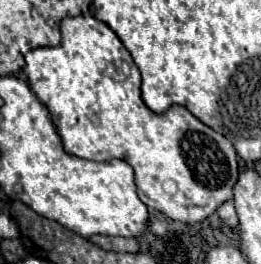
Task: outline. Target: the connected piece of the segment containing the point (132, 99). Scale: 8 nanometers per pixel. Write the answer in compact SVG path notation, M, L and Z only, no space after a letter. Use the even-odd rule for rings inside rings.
M69 16L61 22L61 44L55 48L33 48L31 52L25 54L25 62L27 62L25 64L27 82L35 92L35 96L49 108L57 132L63 140L65 152L95 162L119 158L131 164L131 168L135 170L137 194L147 208L159 210L171 220L195 224L211 216L223 202L233 198L231 188L237 182L239 174L237 152L233 144L223 134L205 126L187 108L179 104L173 104L163 114L149 110L141 97L139 68L131 60L131 54L127 52L119 36L105 22L93 16L75 16L75 18ZM115 56L129 62L131 66L131 76L125 82L113 82L111 78L105 76L105 66Z

